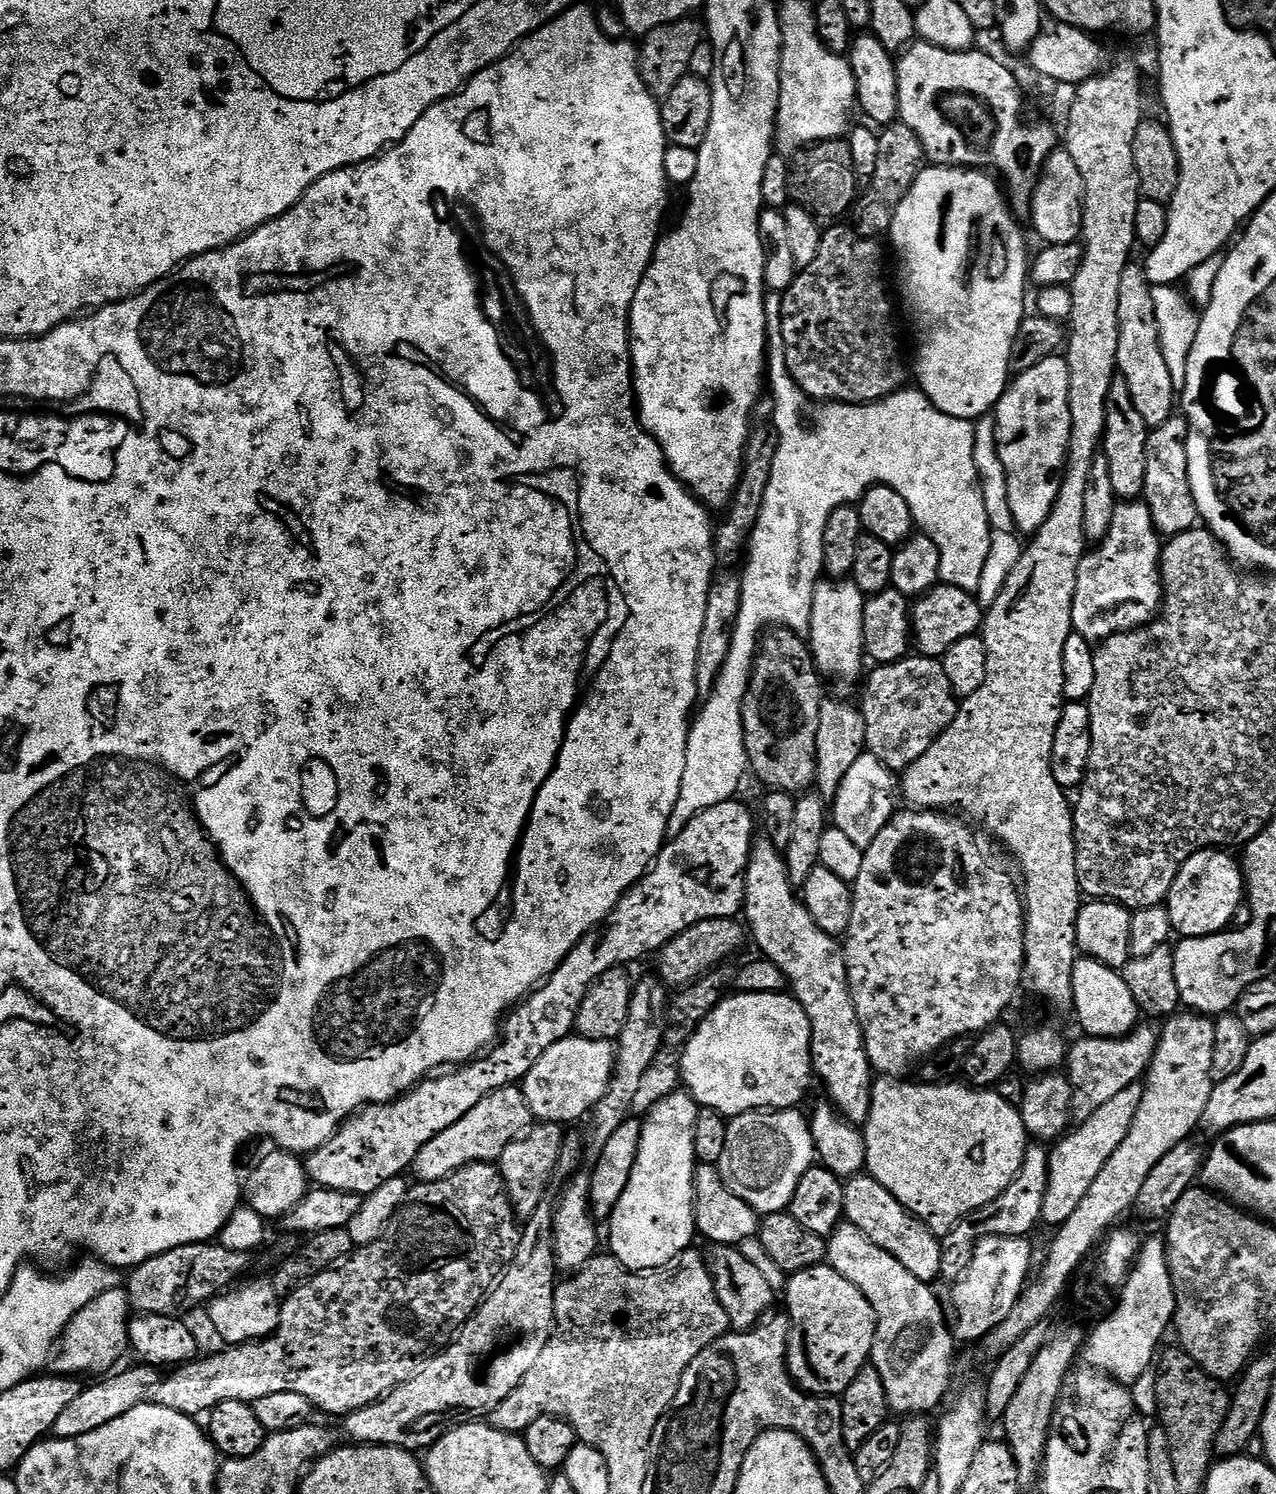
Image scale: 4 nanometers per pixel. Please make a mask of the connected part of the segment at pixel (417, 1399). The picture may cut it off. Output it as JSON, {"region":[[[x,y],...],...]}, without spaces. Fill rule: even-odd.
{"region":[[[551,1203],[540,1204],[532,1212],[532,1217],[528,1221],[523,1221],[522,1231],[520,1233],[520,1241],[516,1247],[514,1258],[506,1265],[502,1275],[497,1279],[493,1289],[484,1297],[484,1303],[477,1308],[476,1312],[465,1324],[459,1325],[458,1331],[453,1335],[450,1343],[439,1354],[432,1357],[412,1380],[408,1380],[400,1385],[399,1389],[394,1392],[389,1392],[383,1400],[372,1405],[371,1408],[363,1408],[360,1412],[354,1412],[351,1416],[343,1421],[344,1432],[349,1436],[349,1441],[355,1442],[360,1446],[387,1446],[390,1448],[405,1448],[413,1454],[421,1453],[427,1450],[436,1443],[438,1437],[447,1432],[450,1425],[457,1425],[461,1422],[476,1422],[481,1418],[487,1417],[499,1404],[509,1396],[516,1387],[523,1382],[526,1374],[530,1374],[530,1368],[534,1366],[534,1362],[538,1362],[538,1357],[541,1356],[542,1350],[546,1350],[546,1342],[552,1337],[552,1318],[554,1314],[554,1302],[556,1301],[556,1290],[558,1287],[558,1269],[556,1267],[556,1255],[554,1254],[552,1242],[552,1214],[554,1208]]]}

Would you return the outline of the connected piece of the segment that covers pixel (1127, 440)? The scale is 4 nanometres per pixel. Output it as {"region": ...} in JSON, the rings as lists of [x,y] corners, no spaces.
{"region":[[[1116,378],[1106,398],[1106,418],[1104,419],[1104,435],[1102,437],[1102,458],[1108,464],[1110,486],[1121,501],[1136,502],[1143,497],[1143,483],[1146,477],[1146,444],[1150,429],[1138,410],[1134,410],[1134,402],[1130,398],[1124,381]]]}

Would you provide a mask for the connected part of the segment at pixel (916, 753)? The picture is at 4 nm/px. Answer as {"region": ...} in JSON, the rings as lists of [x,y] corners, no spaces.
{"region":[[[905,658],[896,664],[882,664],[873,667],[867,673],[868,685],[864,688],[864,704],[862,711],[866,722],[866,738],[864,743],[867,751],[876,756],[888,767],[893,774],[903,773],[909,768],[954,722],[956,709],[958,707],[958,697],[953,694],[952,687],[944,677],[944,665],[936,658]]]}

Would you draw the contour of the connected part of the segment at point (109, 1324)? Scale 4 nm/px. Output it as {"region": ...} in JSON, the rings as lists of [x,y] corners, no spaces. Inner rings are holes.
{"region":[[[123,1291],[104,1292],[97,1300],[91,1300],[60,1335],[50,1357],[50,1368],[55,1375],[83,1377],[83,1372],[93,1372],[100,1378],[111,1373],[120,1360],[124,1348],[126,1352],[126,1329],[130,1319],[130,1305]]]}

